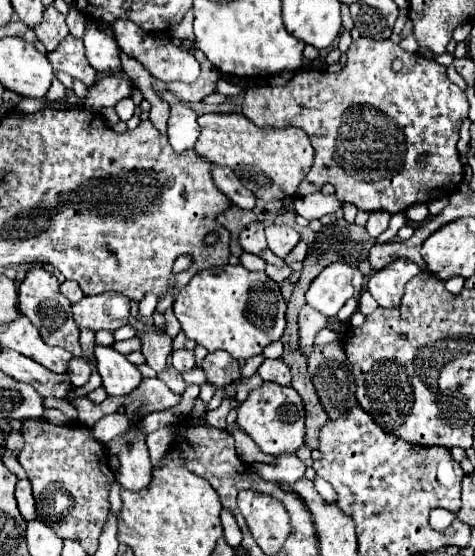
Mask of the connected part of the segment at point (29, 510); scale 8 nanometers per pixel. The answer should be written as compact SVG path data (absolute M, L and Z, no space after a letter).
M28 479L18 481L18 485L16 485L16 501L18 501L18 509L20 509L20 513L22 513L22 517L26 521L36 519L36 503L34 503L32 487L30 487Z

